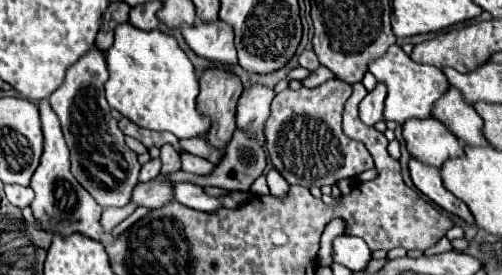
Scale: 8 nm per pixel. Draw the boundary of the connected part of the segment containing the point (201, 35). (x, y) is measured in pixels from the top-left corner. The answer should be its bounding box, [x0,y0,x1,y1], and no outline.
[182,20,238,64]

